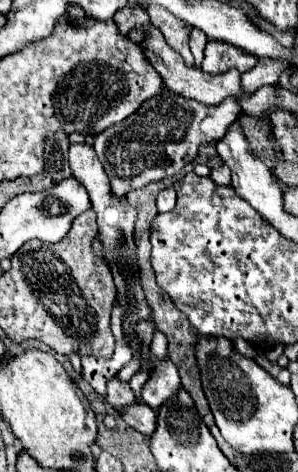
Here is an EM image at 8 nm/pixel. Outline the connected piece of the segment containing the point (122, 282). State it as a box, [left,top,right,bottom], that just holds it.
[70,142,152,336]

